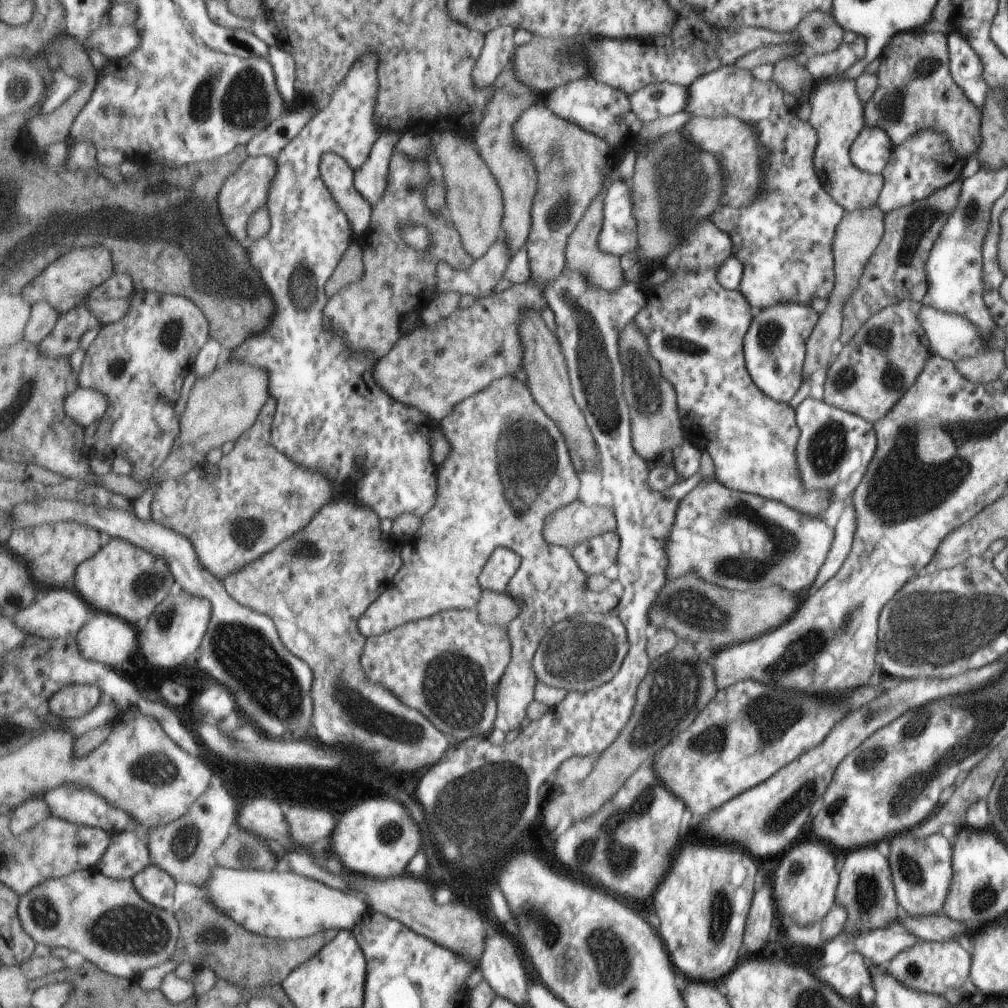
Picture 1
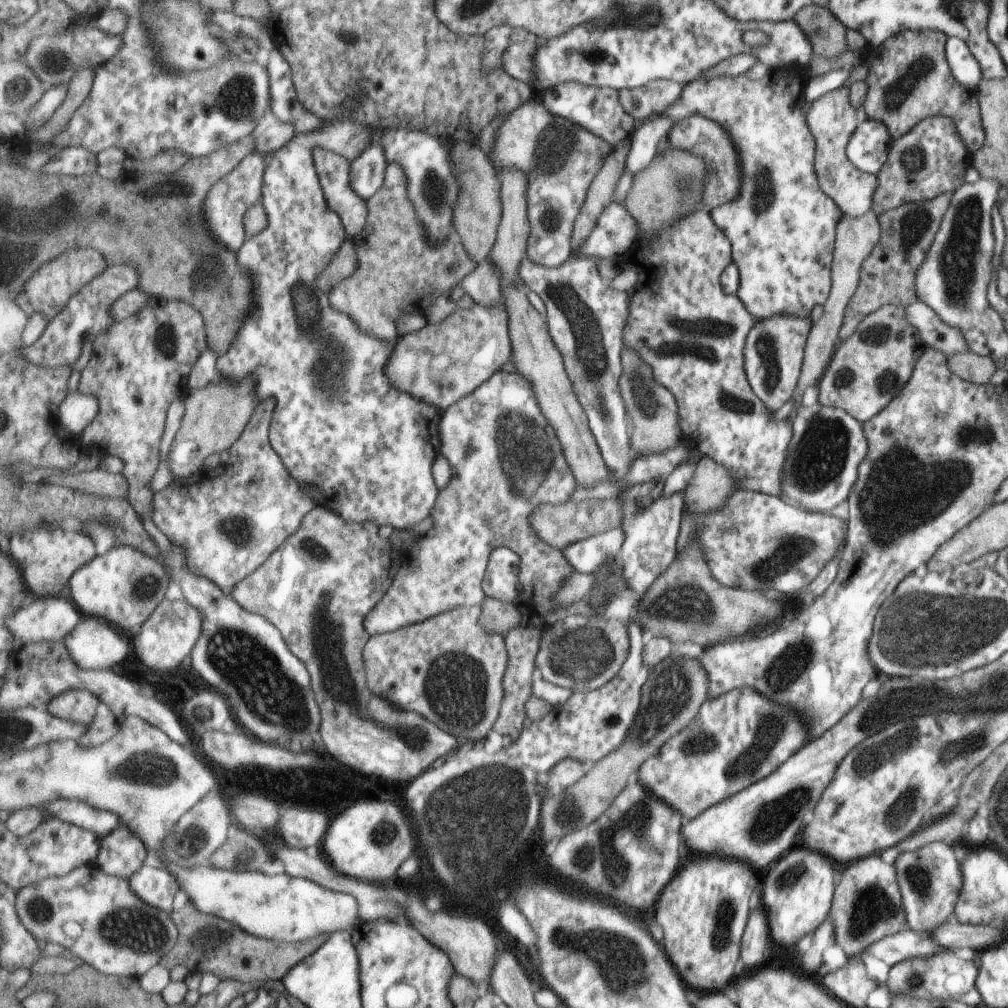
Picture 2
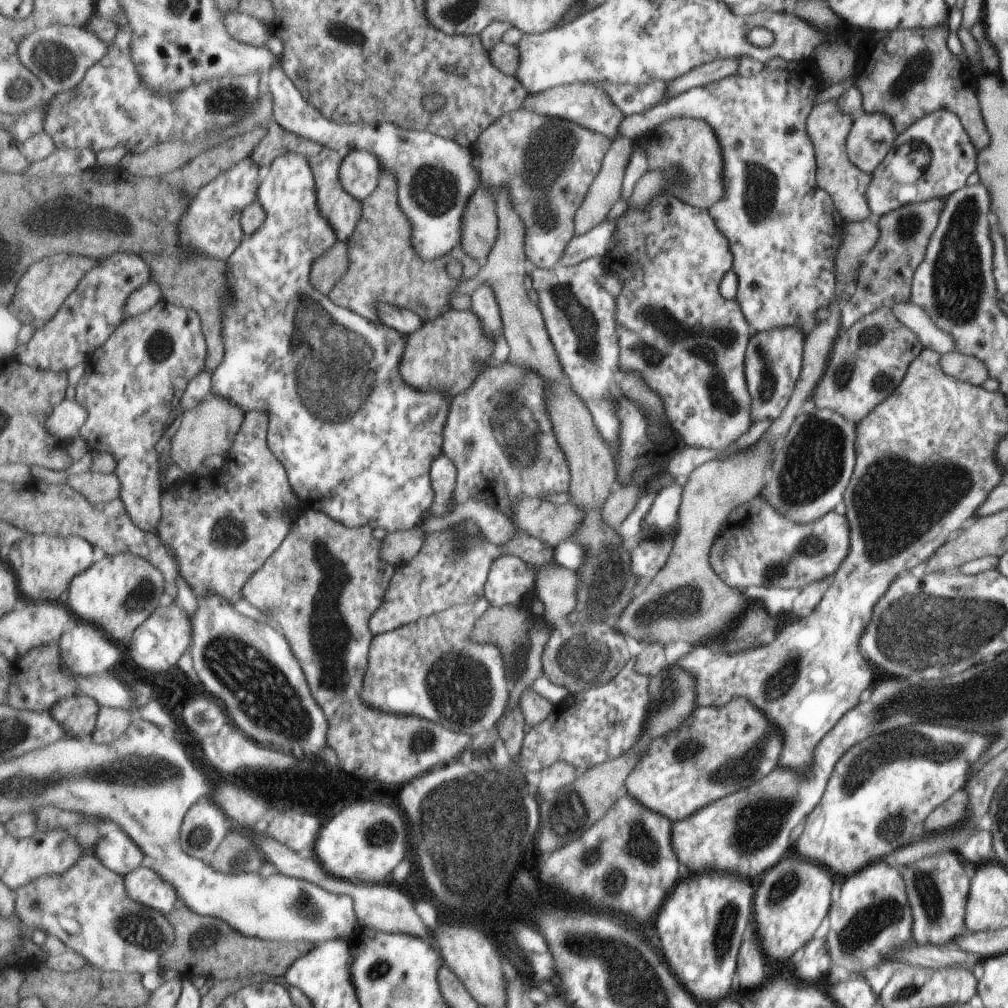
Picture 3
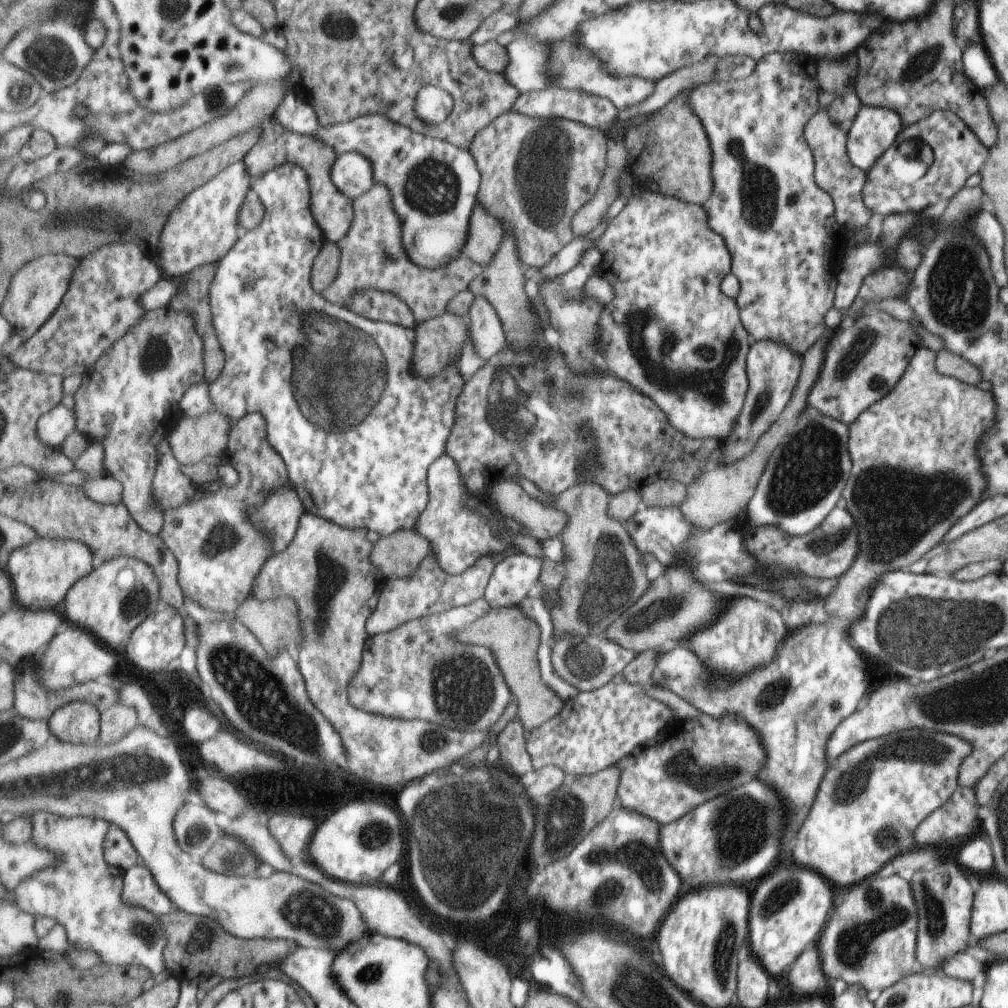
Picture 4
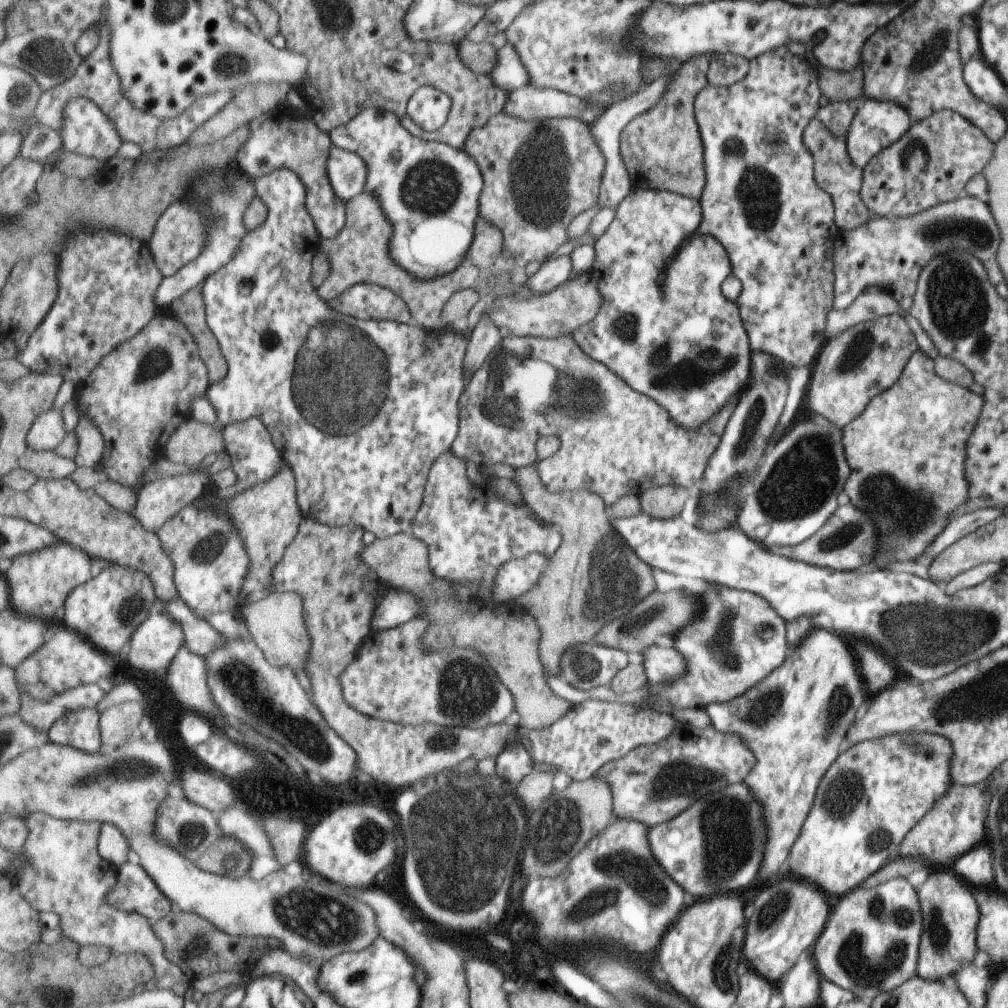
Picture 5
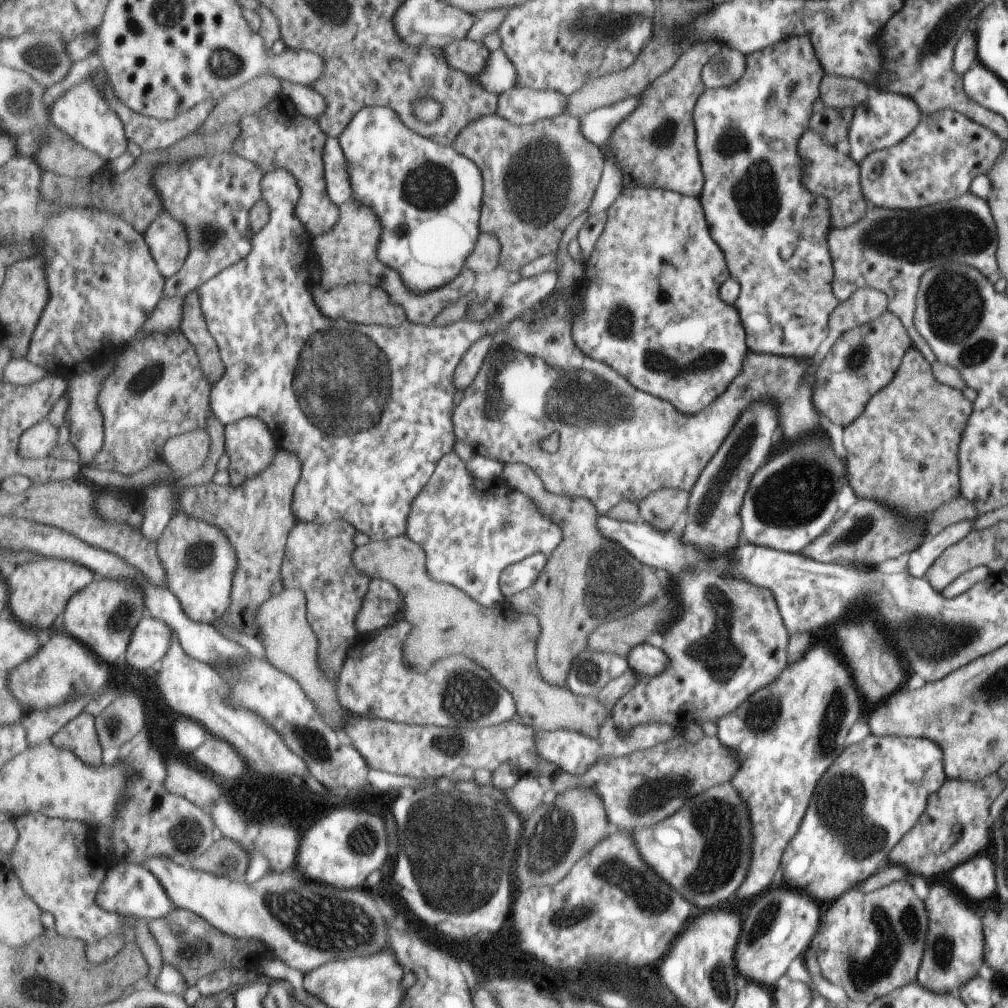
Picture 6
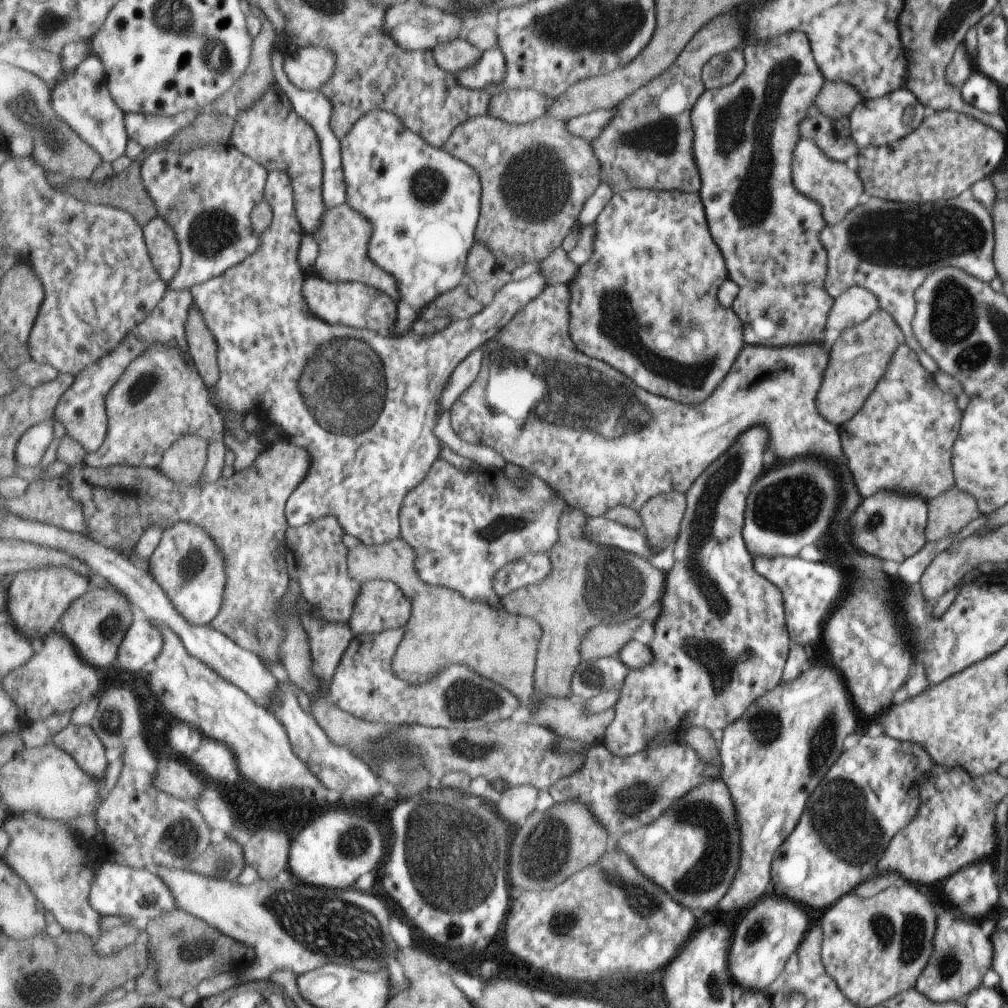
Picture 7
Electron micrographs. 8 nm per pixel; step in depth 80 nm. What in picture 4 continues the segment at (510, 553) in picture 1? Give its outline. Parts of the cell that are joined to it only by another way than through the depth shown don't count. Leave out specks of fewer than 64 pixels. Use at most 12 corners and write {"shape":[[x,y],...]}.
{"shape":[[518,552],[497,564],[485,599],[518,606],[539,587],[543,560]]}

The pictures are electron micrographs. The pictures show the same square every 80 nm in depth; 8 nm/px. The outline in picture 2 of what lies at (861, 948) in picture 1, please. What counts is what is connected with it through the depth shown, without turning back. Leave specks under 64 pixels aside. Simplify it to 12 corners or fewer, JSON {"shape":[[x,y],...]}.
{"shape":[[907,925],[875,940],[860,956],[865,976],[883,986],[889,968],[931,958],[943,947]]}

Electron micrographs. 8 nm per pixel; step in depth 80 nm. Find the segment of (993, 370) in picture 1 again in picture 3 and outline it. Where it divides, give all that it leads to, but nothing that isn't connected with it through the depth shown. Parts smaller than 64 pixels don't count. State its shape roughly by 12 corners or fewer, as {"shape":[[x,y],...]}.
{"shape":[[943,353],[943,373],[981,386],[989,378],[985,364],[973,356]]}

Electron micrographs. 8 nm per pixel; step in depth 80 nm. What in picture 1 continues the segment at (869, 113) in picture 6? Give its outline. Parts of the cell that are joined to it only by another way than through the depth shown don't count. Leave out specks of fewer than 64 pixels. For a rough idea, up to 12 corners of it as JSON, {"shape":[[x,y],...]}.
{"shape":[[867,125],[849,150],[863,172],[879,175],[890,160],[883,129]]}

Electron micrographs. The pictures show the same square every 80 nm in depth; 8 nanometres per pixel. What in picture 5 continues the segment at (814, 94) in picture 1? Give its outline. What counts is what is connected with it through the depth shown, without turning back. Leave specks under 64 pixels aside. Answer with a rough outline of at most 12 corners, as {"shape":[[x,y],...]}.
{"shape":[[814,117],[803,142],[814,182],[833,198],[834,226],[855,230],[871,218],[862,170],[846,142]]}

